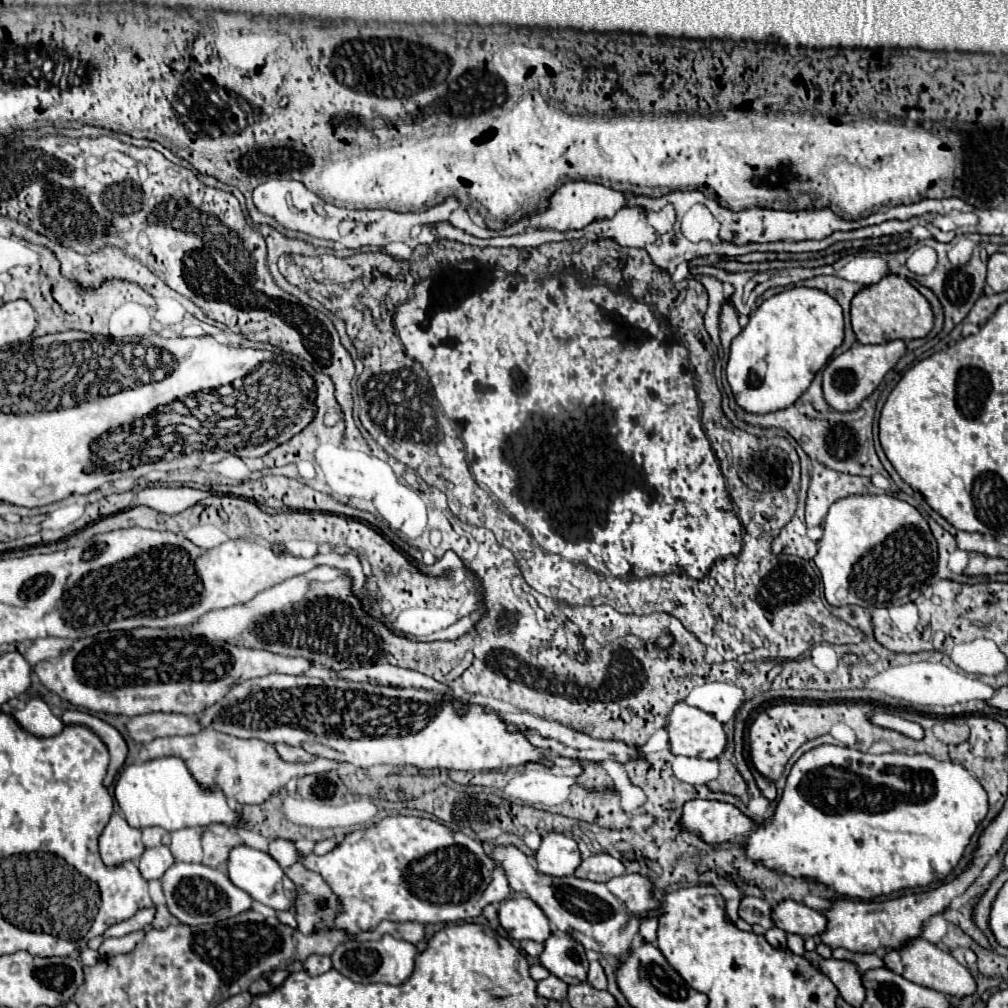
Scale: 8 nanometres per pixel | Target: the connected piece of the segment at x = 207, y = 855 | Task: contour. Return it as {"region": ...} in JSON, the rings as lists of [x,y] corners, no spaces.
{"region":[[[210,825],[202,833],[204,859],[202,863],[208,867],[216,867],[218,863],[226,863],[228,851],[238,845],[240,839],[226,825]]]}

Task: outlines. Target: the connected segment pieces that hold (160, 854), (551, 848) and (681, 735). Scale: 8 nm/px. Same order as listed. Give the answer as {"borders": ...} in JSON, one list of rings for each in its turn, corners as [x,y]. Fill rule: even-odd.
{"borders":[[[[166,845],[146,849],[144,855],[140,857],[140,873],[148,881],[160,879],[172,865],[174,865],[174,855]]],[[[548,831],[542,837],[540,849],[536,851],[536,867],[546,875],[572,875],[580,865],[580,849],[578,843],[556,831]]],[[[686,703],[674,705],[666,729],[674,755],[718,759],[726,747],[722,723]]]]}

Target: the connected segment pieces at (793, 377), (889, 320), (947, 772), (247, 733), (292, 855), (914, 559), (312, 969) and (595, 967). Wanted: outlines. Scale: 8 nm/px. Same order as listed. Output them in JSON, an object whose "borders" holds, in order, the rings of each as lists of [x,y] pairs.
{"borders":[[[[794,287],[766,299],[750,315],[742,333],[732,339],[726,377],[736,405],[754,415],[774,413],[794,405],[842,341],[842,307],[828,293]]],[[[886,275],[876,285],[864,287],[852,299],[852,329],[856,339],[864,345],[880,345],[886,341],[920,339],[934,327],[934,315],[926,297],[904,277]]],[[[820,745],[804,753],[792,767],[770,825],[754,827],[736,807],[720,801],[688,801],[682,827],[696,831],[706,843],[738,841],[748,845],[748,857],[794,877],[812,877],[852,899],[872,899],[908,887],[924,887],[944,879],[962,857],[978,823],[986,817],[984,787],[954,761],[940,763],[930,755],[884,753],[868,755],[848,747]]],[[[272,673],[272,675],[266,675],[266,677],[248,679],[248,681],[244,681],[244,683],[234,685],[234,687],[230,689],[230,693],[224,697],[224,701],[222,701],[222,703],[214,703],[214,705],[206,707],[206,711],[198,717],[198,723],[202,723],[202,727],[210,727],[210,729],[214,729],[214,731],[220,731],[220,733],[226,733],[226,735],[234,735],[234,737],[240,737],[240,739],[262,739],[262,741],[266,741],[266,743],[270,743],[270,745],[274,745],[274,743],[286,743],[286,745],[302,747],[302,749],[310,751],[310,755],[314,755],[314,757],[324,757],[324,759],[332,759],[332,761],[346,761],[346,763],[352,763],[352,765],[362,767],[362,769],[368,769],[368,767],[374,767],[374,765],[388,765],[388,767],[418,767],[418,769],[456,769],[456,771],[470,771],[470,773],[478,773],[478,771],[500,771],[500,769],[512,769],[512,767],[514,767],[514,769],[518,769],[518,767],[524,767],[526,763],[540,763],[540,765],[544,765],[544,767],[554,767],[554,757],[550,755],[550,751],[548,751],[548,749],[540,749],[540,747],[530,745],[530,741],[526,739],[526,735],[524,735],[524,733],[520,733],[520,731],[508,731],[506,721],[504,721],[498,713],[486,711],[480,703],[470,703],[470,699],[462,697],[460,693],[454,693],[454,695],[458,695],[458,699],[462,699],[462,703],[454,703],[454,699],[446,699],[446,695],[442,695],[442,691],[426,691],[426,689],[416,689],[416,687],[408,687],[408,689],[404,689],[404,687],[390,687],[390,685],[384,685],[384,687],[380,687],[380,685],[378,685],[378,687],[376,687],[376,685],[370,685],[370,683],[354,683],[354,681],[346,681],[346,679],[338,679],[338,677],[334,677],[334,679],[316,679],[316,677],[306,677],[306,675],[282,675],[282,673]]],[[[274,839],[274,841],[270,841],[268,853],[280,863],[282,869],[286,869],[288,865],[292,865],[298,859],[298,851],[294,849],[292,841],[286,841],[286,839]]],[[[850,495],[838,499],[830,507],[824,521],[824,535],[818,541],[818,555],[814,557],[814,563],[820,569],[824,595],[830,605],[840,607],[848,603],[860,607],[898,607],[928,593],[930,583],[936,575],[938,549],[926,519],[906,501],[890,495]]],[[[310,955],[306,961],[304,961],[304,969],[310,973],[310,975],[322,975],[326,971],[332,969],[332,961],[328,955]]],[[[592,961],[590,963],[590,969],[588,969],[588,983],[594,987],[594,989],[606,989],[606,975],[600,967],[598,961]]]]}

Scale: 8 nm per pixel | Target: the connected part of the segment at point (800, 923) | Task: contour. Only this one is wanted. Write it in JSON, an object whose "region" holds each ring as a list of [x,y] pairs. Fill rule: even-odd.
{"region":[[[782,901],[772,907],[772,921],[778,929],[796,935],[820,935],[826,929],[826,917],[820,911],[796,901]]]}

